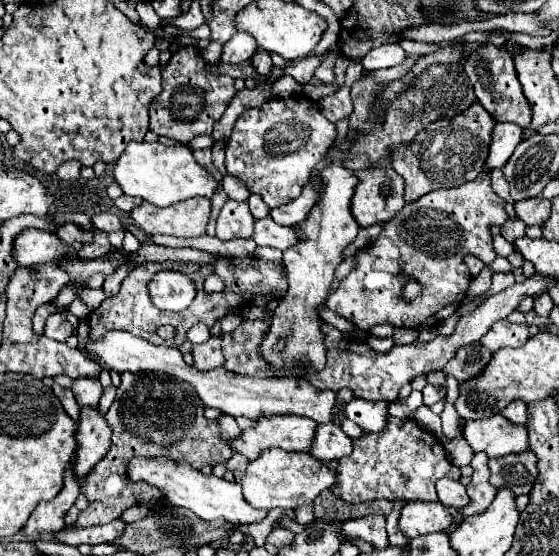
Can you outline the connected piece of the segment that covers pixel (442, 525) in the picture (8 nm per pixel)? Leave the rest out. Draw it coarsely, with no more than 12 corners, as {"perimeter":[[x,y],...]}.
{"perimeter":[[407,502],[399,528],[409,540],[445,532],[453,518],[441,502]]}

